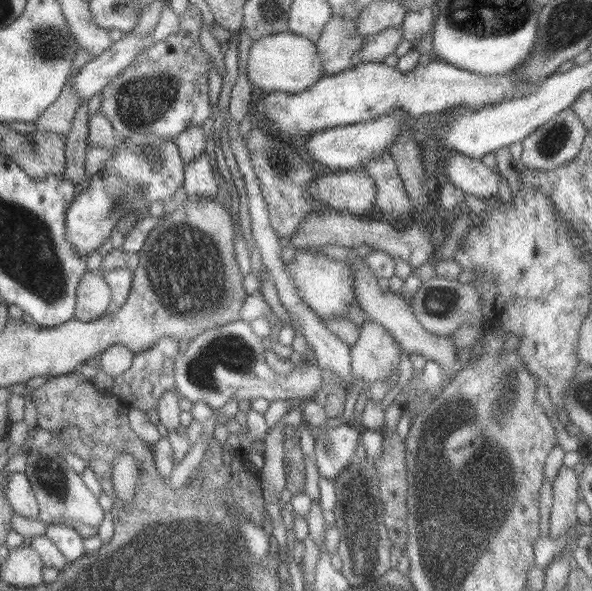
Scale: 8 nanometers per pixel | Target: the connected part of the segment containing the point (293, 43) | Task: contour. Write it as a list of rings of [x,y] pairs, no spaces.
[[[276,32],[260,36],[251,42],[247,53],[247,81],[256,91],[266,94],[272,92],[296,93],[323,78],[321,62],[313,42],[303,36],[289,32]]]

